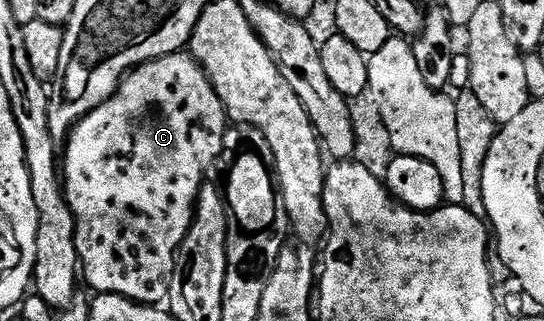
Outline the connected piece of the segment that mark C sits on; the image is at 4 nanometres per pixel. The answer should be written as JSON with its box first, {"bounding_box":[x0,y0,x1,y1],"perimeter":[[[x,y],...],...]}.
{"bounding_box":[62,51,230,305],"perimeter":[[[181,51],[159,57],[132,70],[116,88],[116,93],[106,99],[97,109],[86,114],[80,122],[72,128],[68,140],[62,149],[62,184],[64,197],[72,208],[76,220],[76,254],[80,257],[82,277],[88,280],[88,285],[97,294],[113,293],[136,301],[139,305],[155,305],[167,302],[168,292],[172,286],[172,276],[176,266],[176,252],[180,249],[182,239],[192,226],[196,214],[196,200],[200,198],[200,188],[206,183],[204,169],[208,169],[224,150],[224,137],[230,128],[230,118],[224,109],[222,99],[214,91],[210,79],[204,73],[203,67],[192,57],[191,52]]]}

